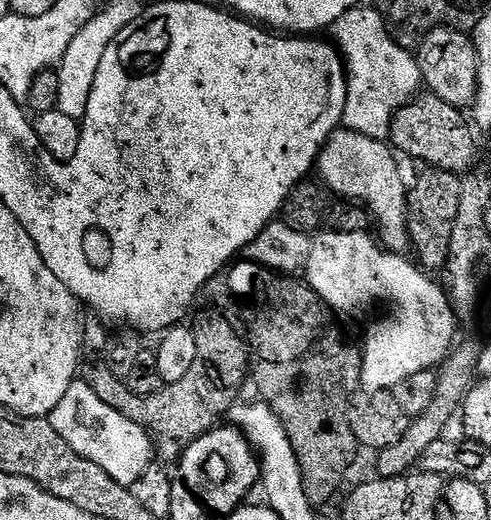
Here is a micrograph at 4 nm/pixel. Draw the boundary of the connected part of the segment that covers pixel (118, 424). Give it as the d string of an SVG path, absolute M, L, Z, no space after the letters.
M74 381L71 389L63 393L63 401L55 405L55 409L47 417L50 425L79 453L79 457L87 457L87 461L95 461L103 473L115 477L119 485L132 488L139 477L151 466L155 459L155 443L150 432L144 427L135 425L123 413L115 413L111 405L103 405L99 397L83 381Z

